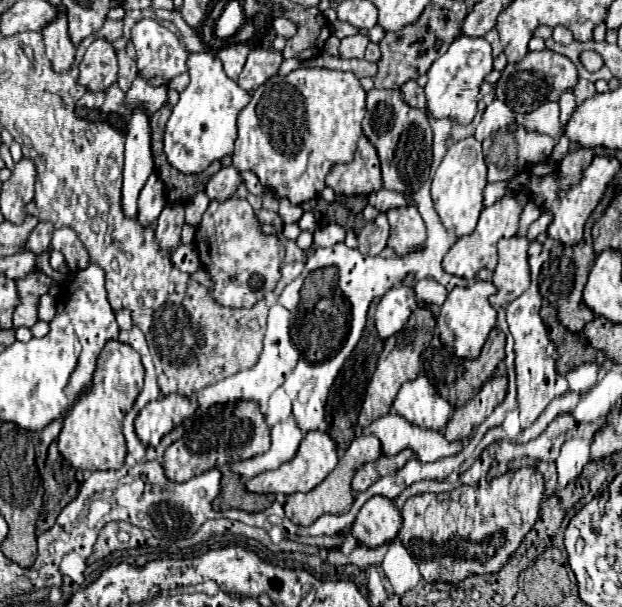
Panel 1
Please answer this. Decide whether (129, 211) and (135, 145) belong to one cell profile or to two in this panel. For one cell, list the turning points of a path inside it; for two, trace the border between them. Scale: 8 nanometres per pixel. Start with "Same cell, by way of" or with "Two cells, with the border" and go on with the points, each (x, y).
Same cell, by way of (129, 185)

